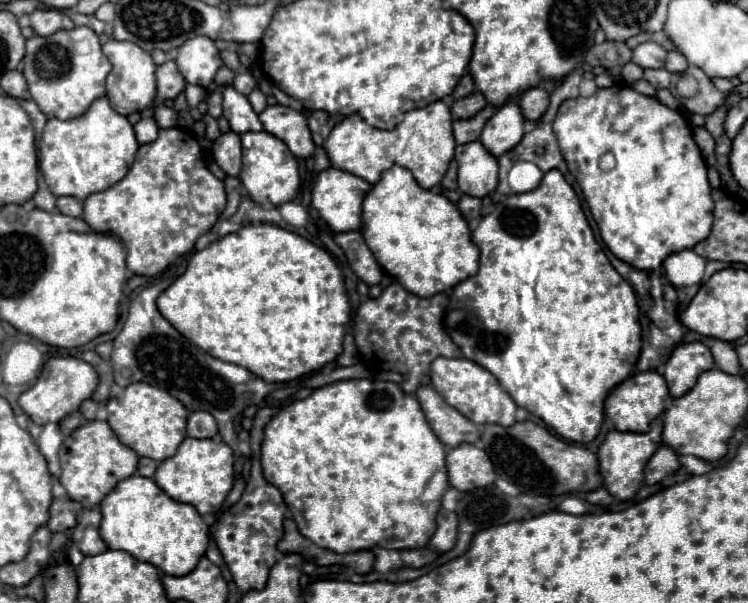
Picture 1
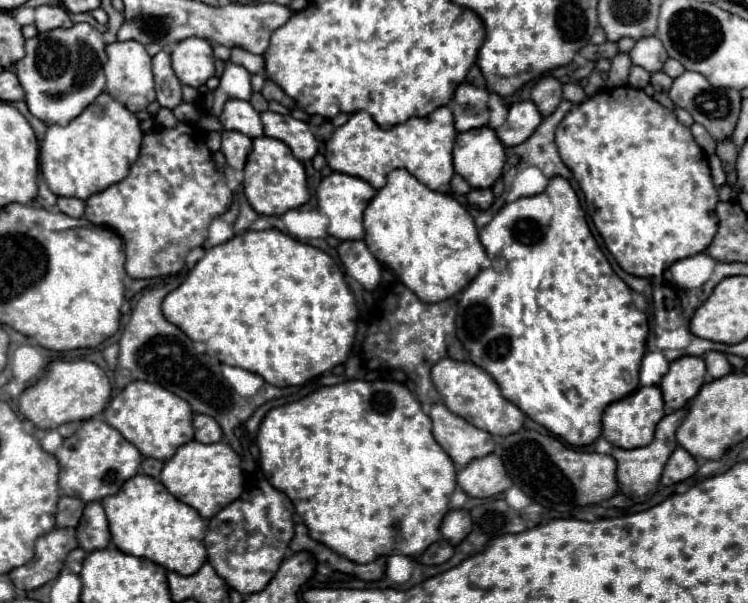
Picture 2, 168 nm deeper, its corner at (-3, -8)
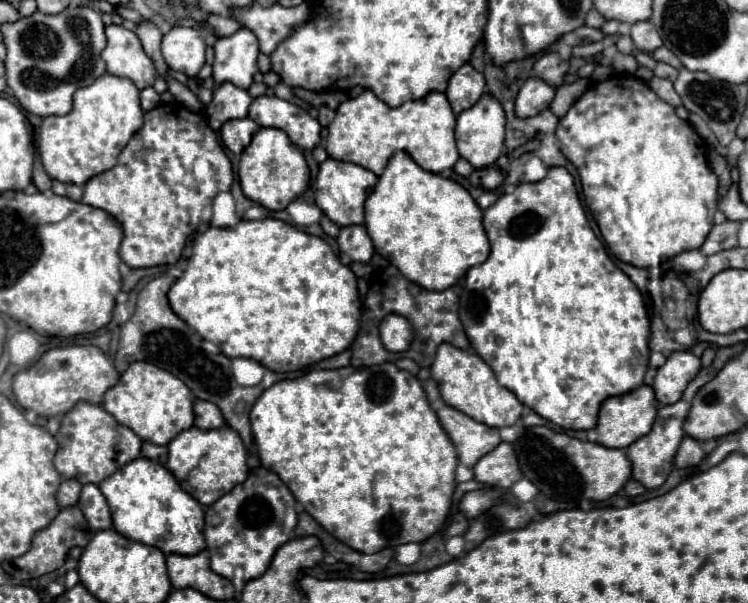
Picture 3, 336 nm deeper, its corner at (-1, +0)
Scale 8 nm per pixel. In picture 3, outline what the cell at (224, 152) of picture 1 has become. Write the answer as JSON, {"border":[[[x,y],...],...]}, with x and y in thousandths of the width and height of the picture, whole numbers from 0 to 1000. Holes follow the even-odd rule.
{"border":[[[321,196],[321,199],[307,199],[294,212],[294,226],[297,235],[302,239],[302,245],[313,255],[321,255],[332,239],[334,229],[340,226],[340,219],[348,209],[337,199],[337,196]]]}

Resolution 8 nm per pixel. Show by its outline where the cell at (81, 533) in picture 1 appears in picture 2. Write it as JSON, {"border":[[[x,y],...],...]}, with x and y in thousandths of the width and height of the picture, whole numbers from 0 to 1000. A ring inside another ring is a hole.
{"border":[[[134,833],[115,836],[107,872],[102,876],[102,889],[104,889],[104,905],[112,915],[144,909],[144,902],[147,902],[144,862],[142,862],[139,842]]]}

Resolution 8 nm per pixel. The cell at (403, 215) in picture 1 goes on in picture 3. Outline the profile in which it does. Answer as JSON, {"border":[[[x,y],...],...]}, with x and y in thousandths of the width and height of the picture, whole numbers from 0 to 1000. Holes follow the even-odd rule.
{"border":[[[529,252],[513,289],[505,295],[497,322],[489,332],[489,381],[500,401],[503,418],[519,428],[543,461],[559,468],[570,481],[596,481],[610,471],[626,444],[644,438],[655,421],[652,395],[647,395],[644,378],[644,348],[628,325],[623,312],[612,302],[578,289],[561,279],[548,255]]]}

